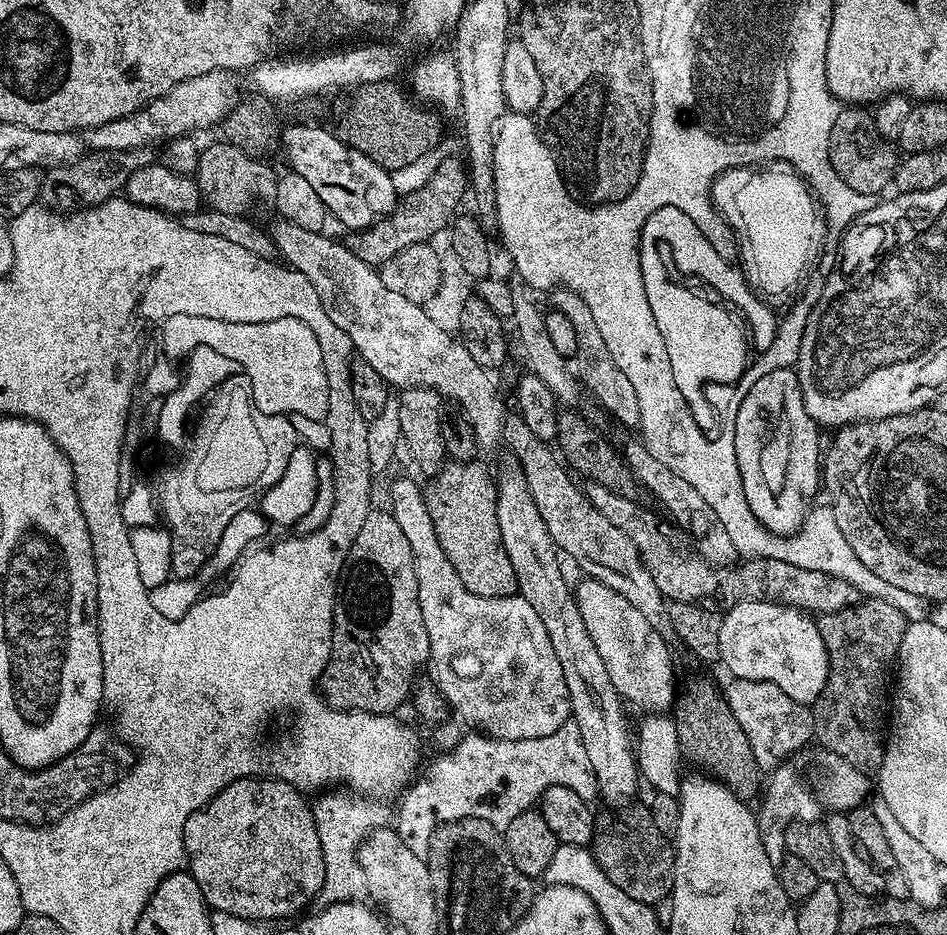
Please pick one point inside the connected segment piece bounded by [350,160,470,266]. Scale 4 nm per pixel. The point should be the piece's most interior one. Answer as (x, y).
(417, 217)

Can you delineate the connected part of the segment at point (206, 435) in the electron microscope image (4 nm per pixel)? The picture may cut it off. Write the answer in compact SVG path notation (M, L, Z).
M220 318L220 352L224 355L224 363L227 367L232 368L232 365L236 368L240 368L240 372L244 376L232 376L232 374L225 375L222 386L215 391L202 392L196 400L194 405L196 407L204 408L204 413L200 416L200 421L196 424L196 432L191 433L190 443L187 445L184 455L184 466L175 468L166 474L166 478L162 478L162 482L156 481L156 476L152 476L152 480L144 480L144 476L140 476L140 484L152 484L152 488L158 488L158 494L162 494L162 505L164 513L167 513L168 520L170 521L170 527L174 530L175 537L174 543L172 543L172 568L171 575L173 577L184 575L195 577L201 566L210 559L211 554L216 546L218 546L218 540L222 538L222 532L226 521L226 511L224 512L224 492L240 492L243 488L257 488L257 490L263 490L274 486L274 482L278 482L278 478L282 478L282 470L286 470L286 462L290 462L290 454L294 454L294 450L298 447L298 437L294 430L294 426L288 421L287 415L281 414L281 416L275 416L272 412L263 412L258 405L252 401L252 380L248 376L260 376L256 380L256 384L260 388L269 388L270 391L276 392L283 386L284 380L288 380L284 384L284 388L290 395L296 396L300 392L300 379L303 376L309 376L310 379L319 381L322 378L322 366L320 366L320 352L318 352L318 346L316 346L316 340L314 336L298 322L268 322L266 320L226 320L226 318Z

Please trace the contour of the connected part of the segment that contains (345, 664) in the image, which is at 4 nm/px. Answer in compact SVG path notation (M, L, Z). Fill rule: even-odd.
M369 510L366 522L362 522L362 530L358 530L350 546L346 561L336 590L333 652L320 675L318 688L331 708L386 716L395 713L395 708L402 707L407 700L409 703L414 692L412 679L416 671L430 660L430 638L426 634L426 622L422 622L422 606L418 606L414 554L410 554L410 542L406 542L406 534L402 534L391 511Z

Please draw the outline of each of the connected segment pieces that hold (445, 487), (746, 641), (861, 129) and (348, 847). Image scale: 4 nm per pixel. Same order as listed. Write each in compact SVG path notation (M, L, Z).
M479 459L452 460L431 477L429 484L432 485L426 488L426 501L430 518L434 522L434 534L446 558L450 558L450 566L458 570L458 578L462 578L466 590L490 598L514 596L518 592L514 566L510 566L510 557L506 554L506 546L502 546L502 534L498 530L496 482L493 473L488 473L487 466L480 463Z
M740 600L727 609L720 619L718 648L719 661L725 665L731 677L739 680L768 681L785 691L799 704L808 706L815 703L824 692L828 681L828 651L823 647L821 632L816 620L803 609L770 600Z
M844 106L837 111L834 126L830 130L828 161L838 174L838 178L846 182L846 186L858 190L858 194L875 197L876 192L893 183L896 175L897 149L892 149L888 144L891 143L878 134L872 112L867 107Z
M328 790L320 798L320 801L315 801L312 813L318 826L318 842L322 842L323 903L329 905L341 904L347 900L363 901L368 896L368 883L360 865L360 844L375 828L385 827L389 823L390 812L388 816L379 799L369 798L351 790Z

